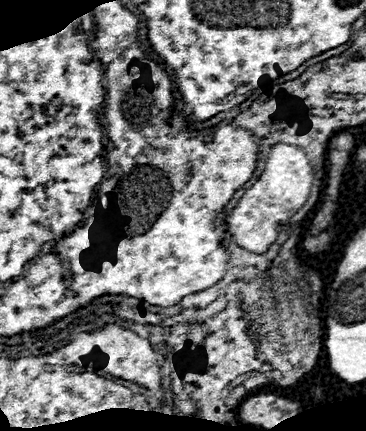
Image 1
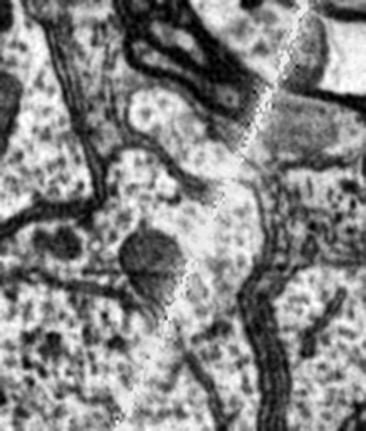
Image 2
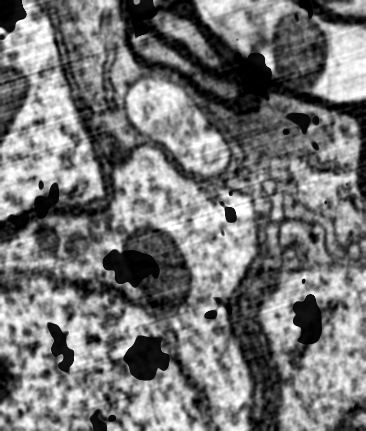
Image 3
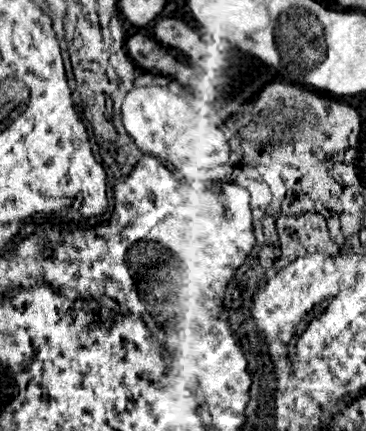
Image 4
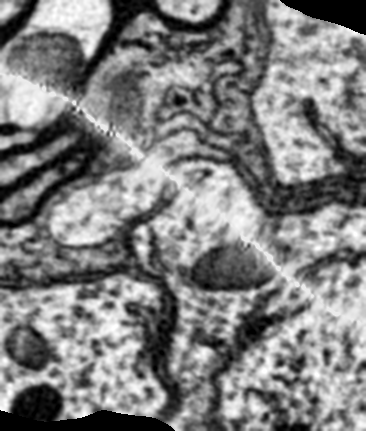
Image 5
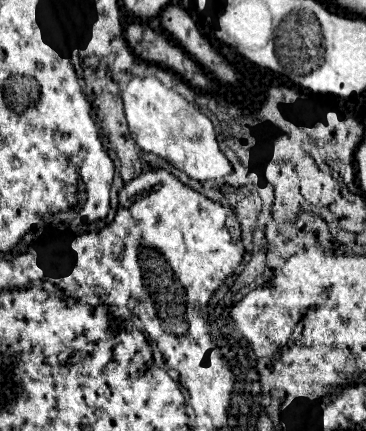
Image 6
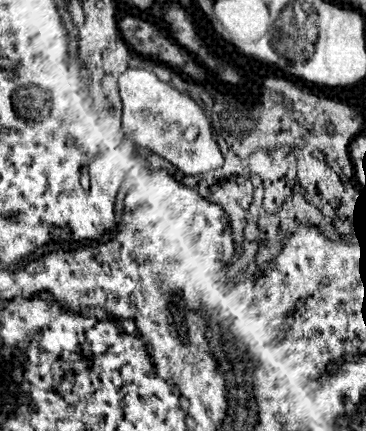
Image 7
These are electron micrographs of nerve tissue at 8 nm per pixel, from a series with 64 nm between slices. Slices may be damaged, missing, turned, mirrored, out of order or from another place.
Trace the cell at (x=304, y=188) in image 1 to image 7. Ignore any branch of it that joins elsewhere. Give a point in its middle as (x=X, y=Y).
(x=156, y=116)

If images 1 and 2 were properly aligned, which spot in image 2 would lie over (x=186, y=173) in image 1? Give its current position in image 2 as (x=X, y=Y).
(x=139, y=211)

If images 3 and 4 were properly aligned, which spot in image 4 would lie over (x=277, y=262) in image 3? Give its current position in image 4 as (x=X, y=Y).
(x=278, y=254)

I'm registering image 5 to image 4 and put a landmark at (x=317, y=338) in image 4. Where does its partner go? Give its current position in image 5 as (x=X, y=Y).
(x=343, y=120)

